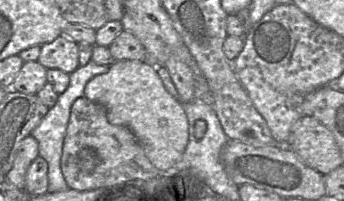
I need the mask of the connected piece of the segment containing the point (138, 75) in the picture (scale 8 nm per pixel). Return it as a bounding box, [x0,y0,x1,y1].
[85,60,188,170]

